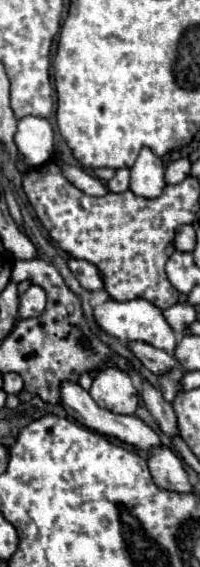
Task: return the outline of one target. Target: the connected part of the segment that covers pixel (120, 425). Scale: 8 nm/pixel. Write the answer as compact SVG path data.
M63 383L63 387L61 387L61 405L63 405L63 409L65 409L73 419L77 419L81 425L85 425L85 427L91 429L91 431L97 431L97 433L101 433L101 435L119 439L121 443L127 443L127 445L137 447L137 449L141 449L141 451L151 451L151 449L155 449L155 447L161 447L159 435L157 435L147 423L143 423L137 415L115 415L115 413L111 413L111 411L107 411L107 409L101 409L101 407L91 399L91 395L89 395L85 389L81 389L77 383Z

